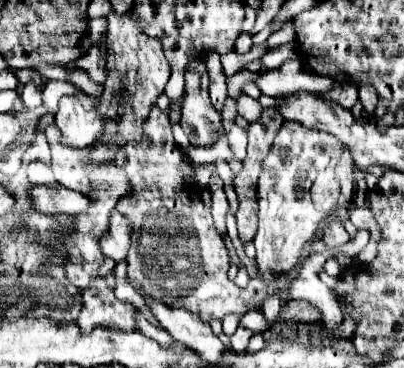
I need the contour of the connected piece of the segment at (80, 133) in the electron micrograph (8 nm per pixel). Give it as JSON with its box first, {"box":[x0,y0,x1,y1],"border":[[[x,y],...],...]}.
{"box":[56,97,102,147],"border":[[[62,97],[56,113],[56,127],[62,133],[62,145],[66,147],[90,147],[98,141],[98,133],[102,133],[102,119],[96,111],[84,115],[80,111],[80,103],[76,97]]]}

